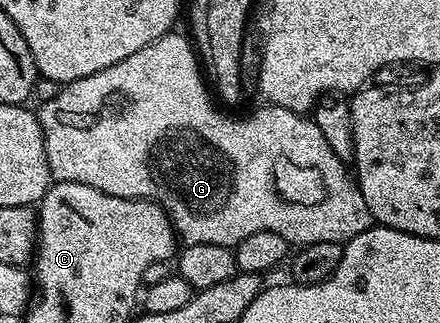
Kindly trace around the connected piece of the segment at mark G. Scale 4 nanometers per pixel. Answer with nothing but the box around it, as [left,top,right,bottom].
[37,31,372,247]

